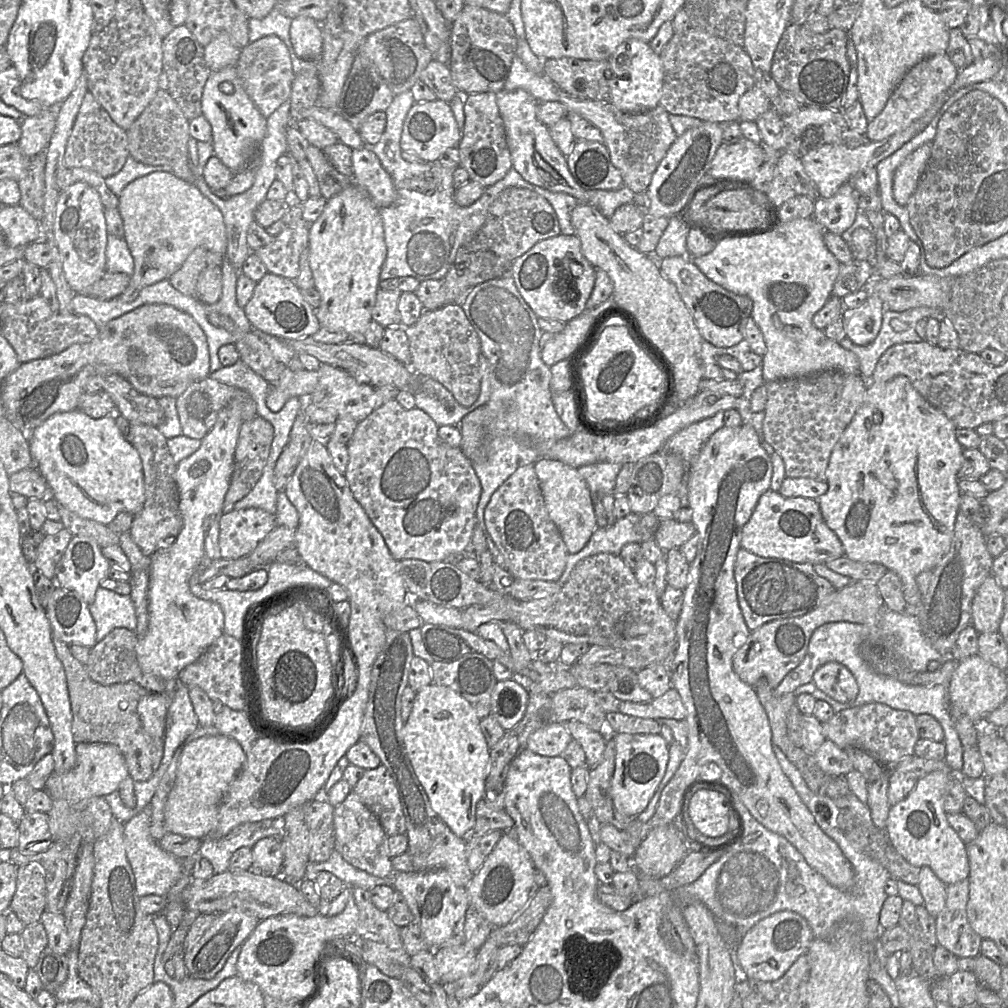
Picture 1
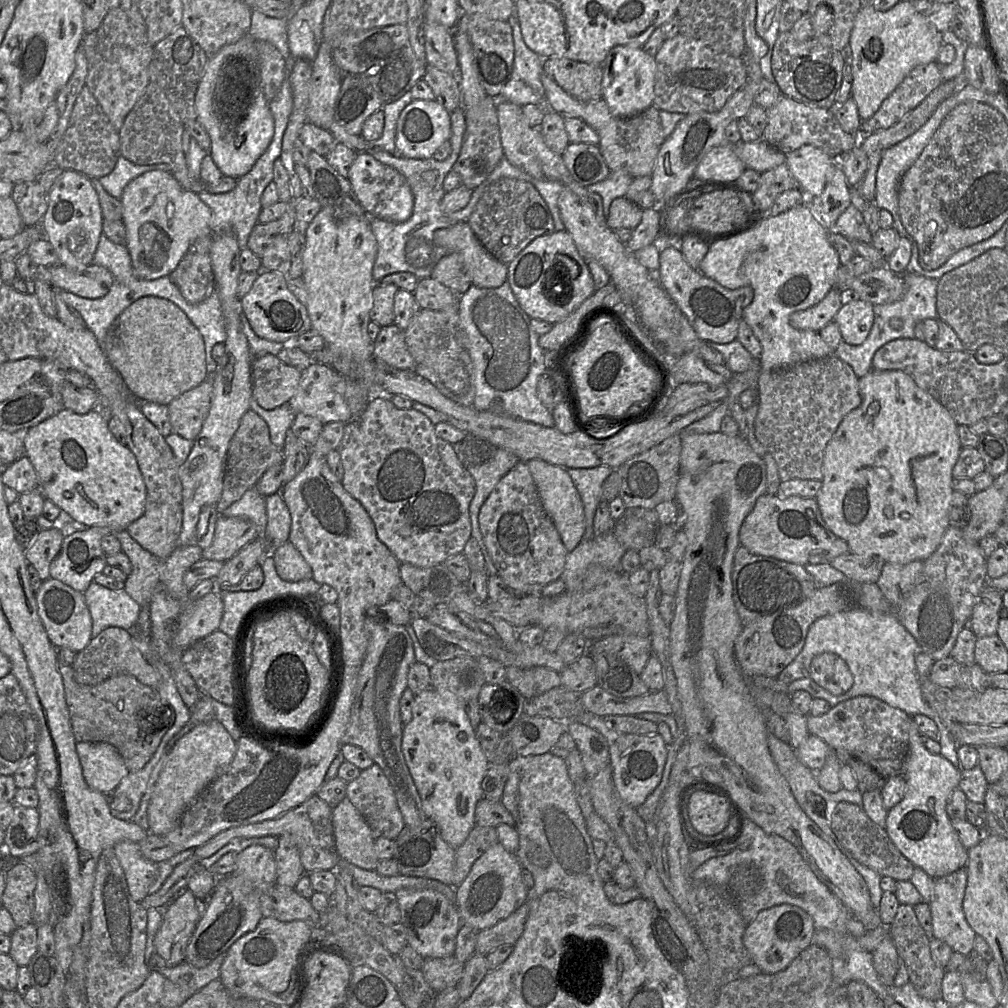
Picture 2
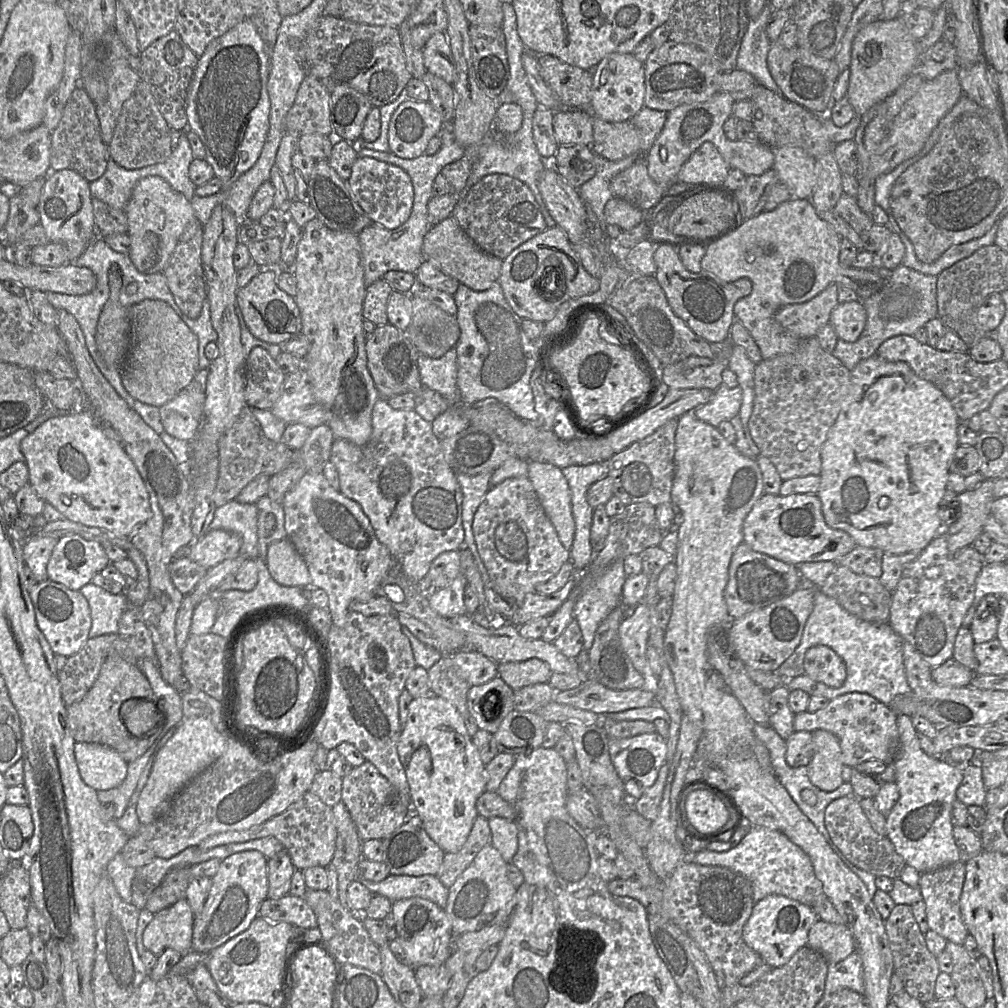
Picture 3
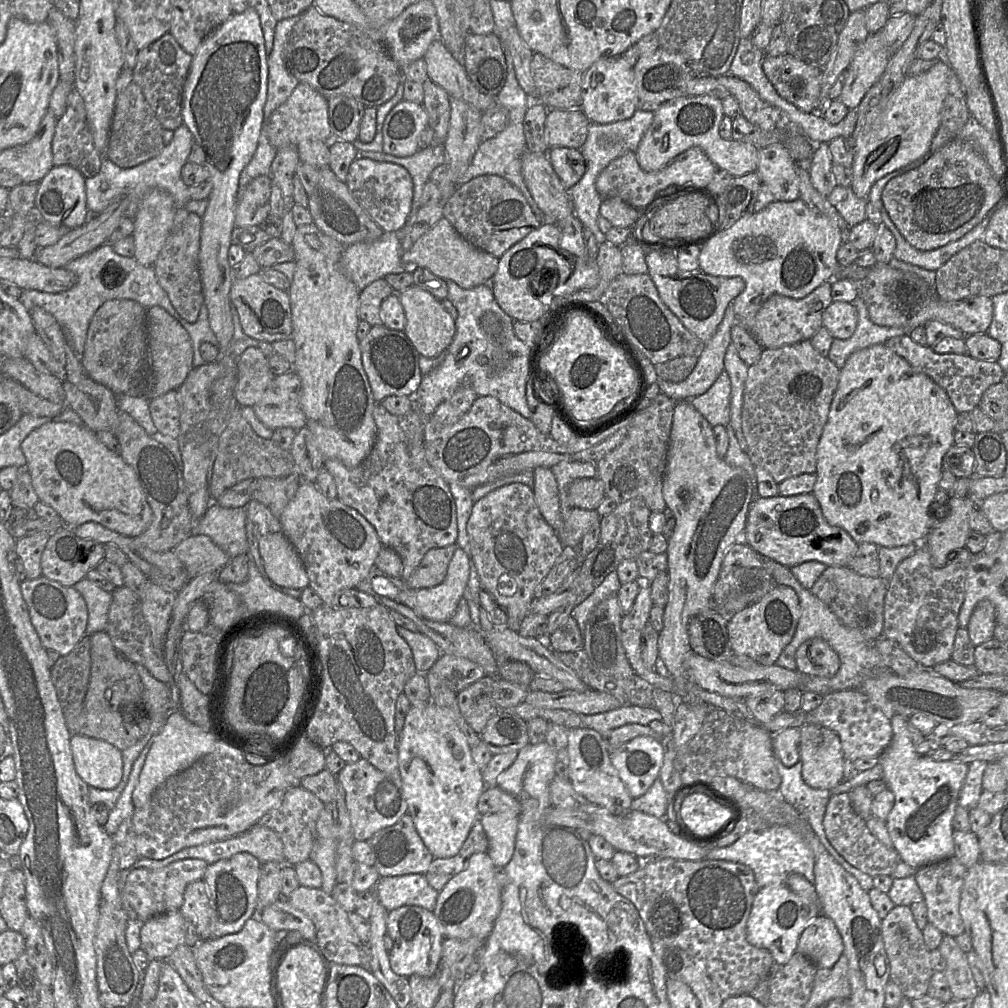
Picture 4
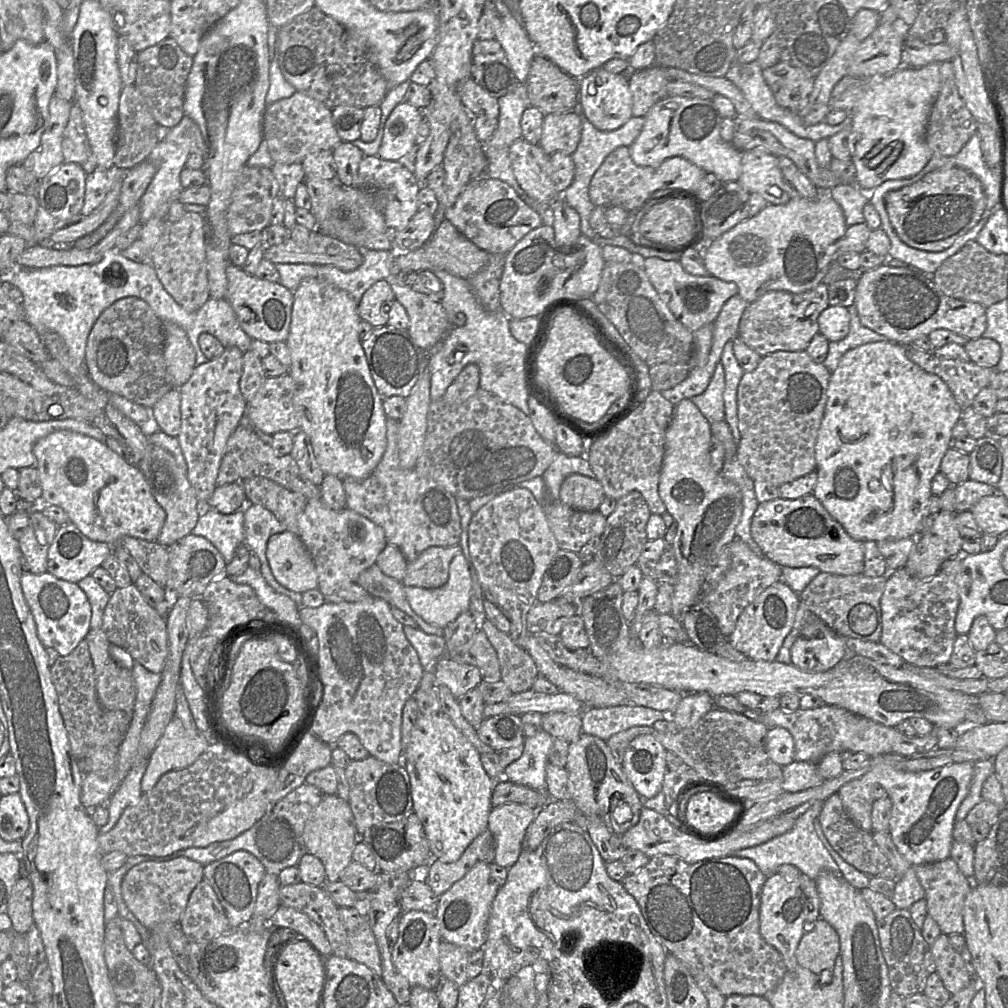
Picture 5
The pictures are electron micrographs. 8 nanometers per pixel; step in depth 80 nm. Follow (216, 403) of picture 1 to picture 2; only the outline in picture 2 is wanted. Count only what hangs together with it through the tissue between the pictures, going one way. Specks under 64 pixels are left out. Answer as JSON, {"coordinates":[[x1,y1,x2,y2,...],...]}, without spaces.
{"coordinates":[[209,380,184,392,168,404,173,433,194,441,208,415,213,387]]}

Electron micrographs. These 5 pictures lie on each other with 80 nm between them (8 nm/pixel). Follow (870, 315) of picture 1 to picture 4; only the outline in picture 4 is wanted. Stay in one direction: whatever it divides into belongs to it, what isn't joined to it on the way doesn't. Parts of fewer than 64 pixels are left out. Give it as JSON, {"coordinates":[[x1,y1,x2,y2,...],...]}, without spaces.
{"coordinates":[[833,301,822,314,824,326,833,338,850,338,858,323,858,312,850,302]]}

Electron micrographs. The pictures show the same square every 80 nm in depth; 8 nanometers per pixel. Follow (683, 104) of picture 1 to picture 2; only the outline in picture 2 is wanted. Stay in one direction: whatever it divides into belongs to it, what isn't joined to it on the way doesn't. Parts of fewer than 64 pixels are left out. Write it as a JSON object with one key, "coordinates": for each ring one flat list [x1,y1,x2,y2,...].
{"coordinates":[[681,34,665,40,655,61,653,106,668,112,717,112,732,94,744,87,748,78,743,57,733,57,713,49,703,40]]}

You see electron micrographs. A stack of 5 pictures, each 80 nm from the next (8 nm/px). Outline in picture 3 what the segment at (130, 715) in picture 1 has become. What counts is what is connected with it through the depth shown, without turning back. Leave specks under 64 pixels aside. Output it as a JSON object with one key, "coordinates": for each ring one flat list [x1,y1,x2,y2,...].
{"coordinates":[[117,654,105,659,98,677,86,695,78,702,66,707,67,724,76,742,98,743,114,749,127,763,144,755,162,734,136,735,126,725,120,713,122,704,134,698,153,700,157,698,145,675,137,664,128,663]]}

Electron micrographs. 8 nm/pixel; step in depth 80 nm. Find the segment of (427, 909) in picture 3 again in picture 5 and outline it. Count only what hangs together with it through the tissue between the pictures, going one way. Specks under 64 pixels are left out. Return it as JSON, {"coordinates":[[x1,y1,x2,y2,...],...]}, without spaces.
{"coordinates":[[410,910,402,911,398,918,398,937,391,951,393,966,411,987,420,986,434,991,441,979,439,945,443,941,435,914]]}

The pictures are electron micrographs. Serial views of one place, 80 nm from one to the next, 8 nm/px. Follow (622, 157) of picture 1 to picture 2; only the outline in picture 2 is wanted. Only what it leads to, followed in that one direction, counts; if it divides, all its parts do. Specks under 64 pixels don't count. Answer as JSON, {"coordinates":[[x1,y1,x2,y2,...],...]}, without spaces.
{"coordinates":[[542,73,541,75,541,83,544,87,544,101,550,110,554,110,565,117,580,118,597,131,600,137,598,146,611,171,626,171,632,178,651,176,660,147,666,139,659,116,660,109,651,106,649,109,632,117,617,117,611,113,607,103,603,99,597,101,578,100,563,90,546,73]]}

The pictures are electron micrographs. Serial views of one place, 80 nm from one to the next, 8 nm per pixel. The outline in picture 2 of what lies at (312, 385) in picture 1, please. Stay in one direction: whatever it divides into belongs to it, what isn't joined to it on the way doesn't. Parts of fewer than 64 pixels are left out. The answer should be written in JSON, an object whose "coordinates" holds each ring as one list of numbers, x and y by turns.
{"coordinates":[[256,355,251,364,252,398,264,409,273,410,288,404,298,389,301,371,283,363,278,356]]}

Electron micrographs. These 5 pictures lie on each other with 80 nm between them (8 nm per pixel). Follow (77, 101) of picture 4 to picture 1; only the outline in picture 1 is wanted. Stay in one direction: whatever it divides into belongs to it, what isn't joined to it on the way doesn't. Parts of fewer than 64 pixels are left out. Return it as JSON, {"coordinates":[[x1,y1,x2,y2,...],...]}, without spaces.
{"coordinates":[[90,91,86,92,66,144,64,154,66,168,82,167,107,178,118,173,128,157,130,153,127,131,112,120]]}

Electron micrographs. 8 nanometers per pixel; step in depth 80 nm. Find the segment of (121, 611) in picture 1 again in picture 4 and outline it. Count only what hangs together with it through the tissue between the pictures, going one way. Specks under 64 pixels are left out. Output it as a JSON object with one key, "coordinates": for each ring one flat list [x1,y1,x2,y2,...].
{"coordinates":[[84,578,74,584,76,589,87,605,88,622,85,635,104,631,108,621,108,612,112,602,112,594,95,585,92,581]]}

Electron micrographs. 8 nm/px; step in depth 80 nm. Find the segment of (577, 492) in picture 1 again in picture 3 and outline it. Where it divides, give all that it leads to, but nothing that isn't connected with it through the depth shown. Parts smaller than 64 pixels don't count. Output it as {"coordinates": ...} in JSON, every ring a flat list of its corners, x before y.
{"coordinates":[[532,460,528,462,528,478,561,544,570,550,575,534,575,521,571,490,562,468]]}

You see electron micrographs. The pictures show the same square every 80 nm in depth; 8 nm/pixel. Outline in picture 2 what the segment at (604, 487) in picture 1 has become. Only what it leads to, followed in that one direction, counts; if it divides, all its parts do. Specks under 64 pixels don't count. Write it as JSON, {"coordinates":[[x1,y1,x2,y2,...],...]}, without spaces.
{"coordinates":[[609,466,591,468,566,468,584,505,585,532,583,539,593,537,593,520,597,506,602,501,602,484,614,471]]}

